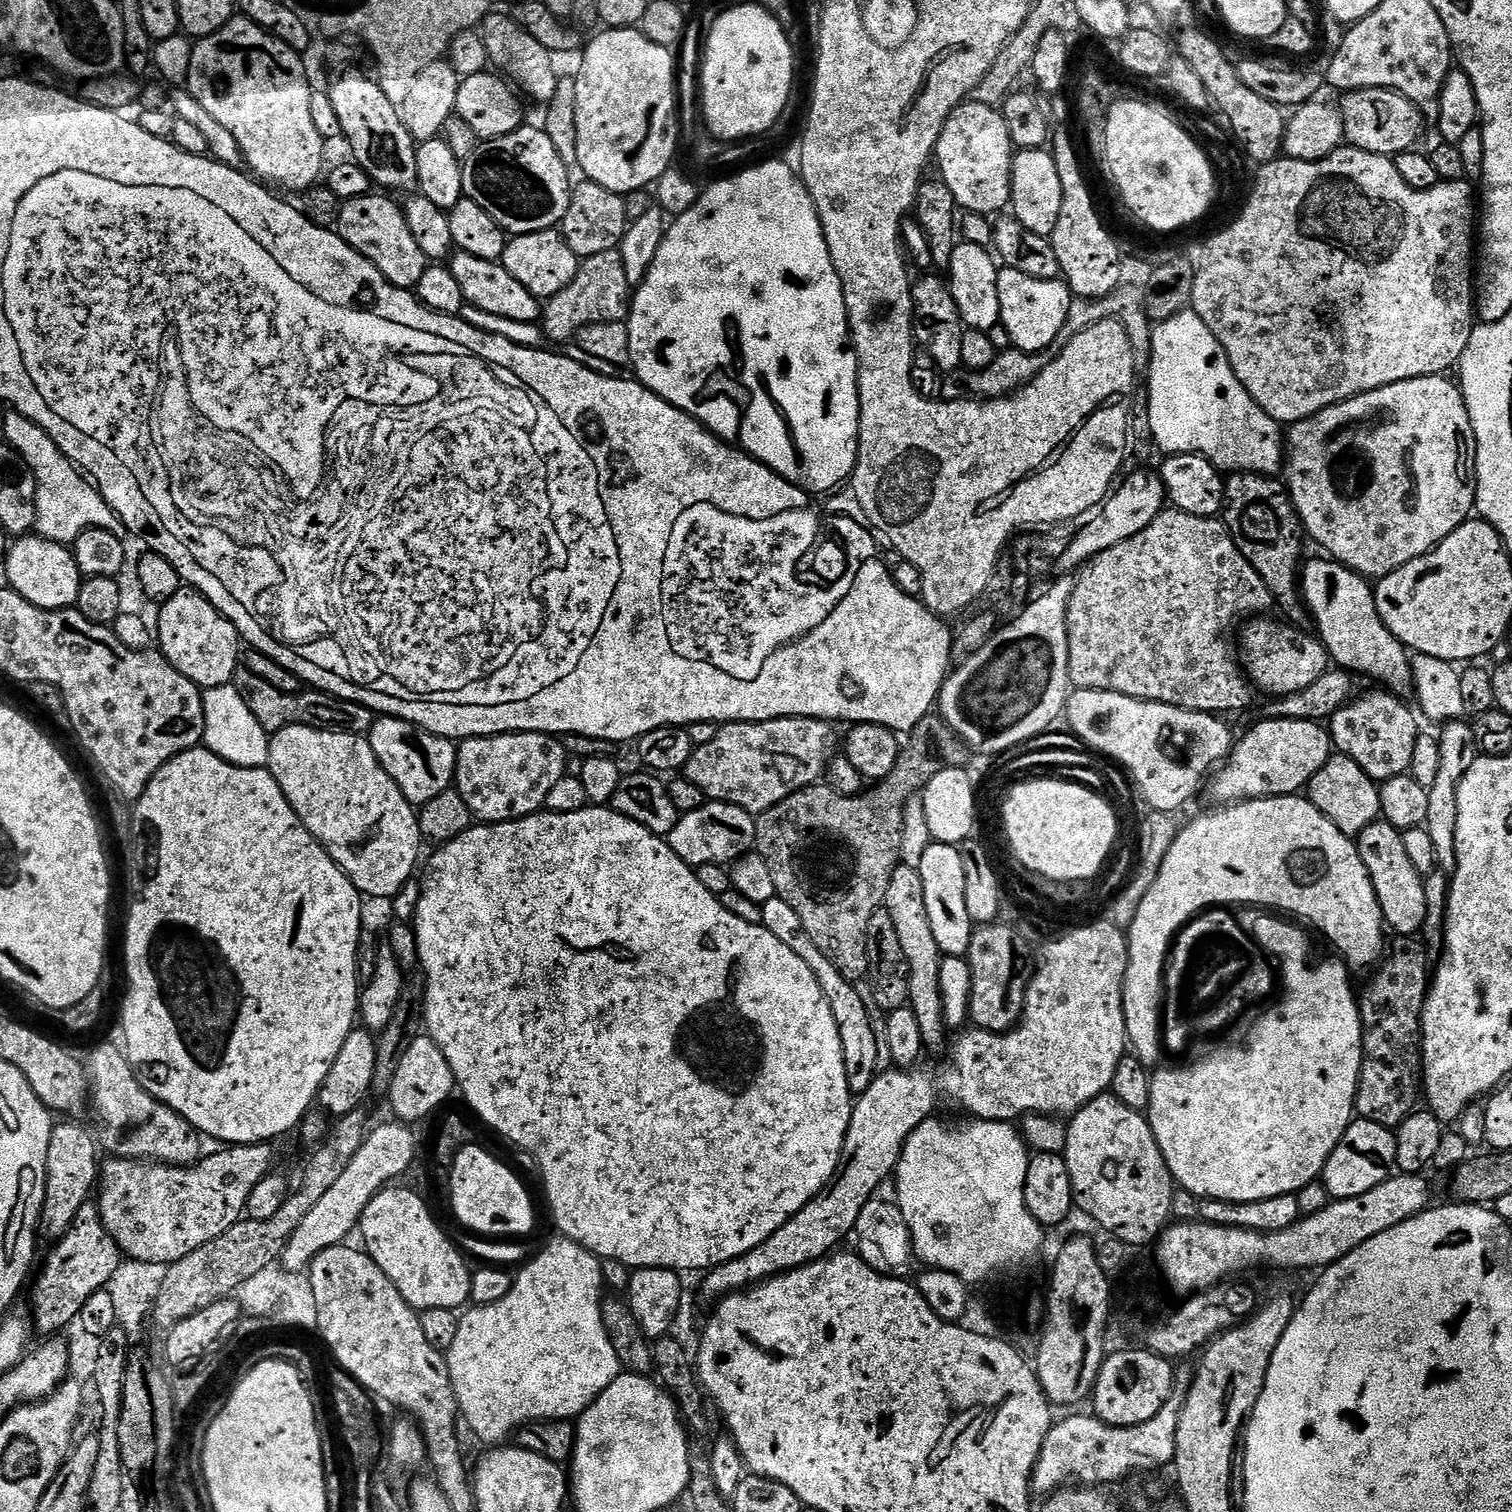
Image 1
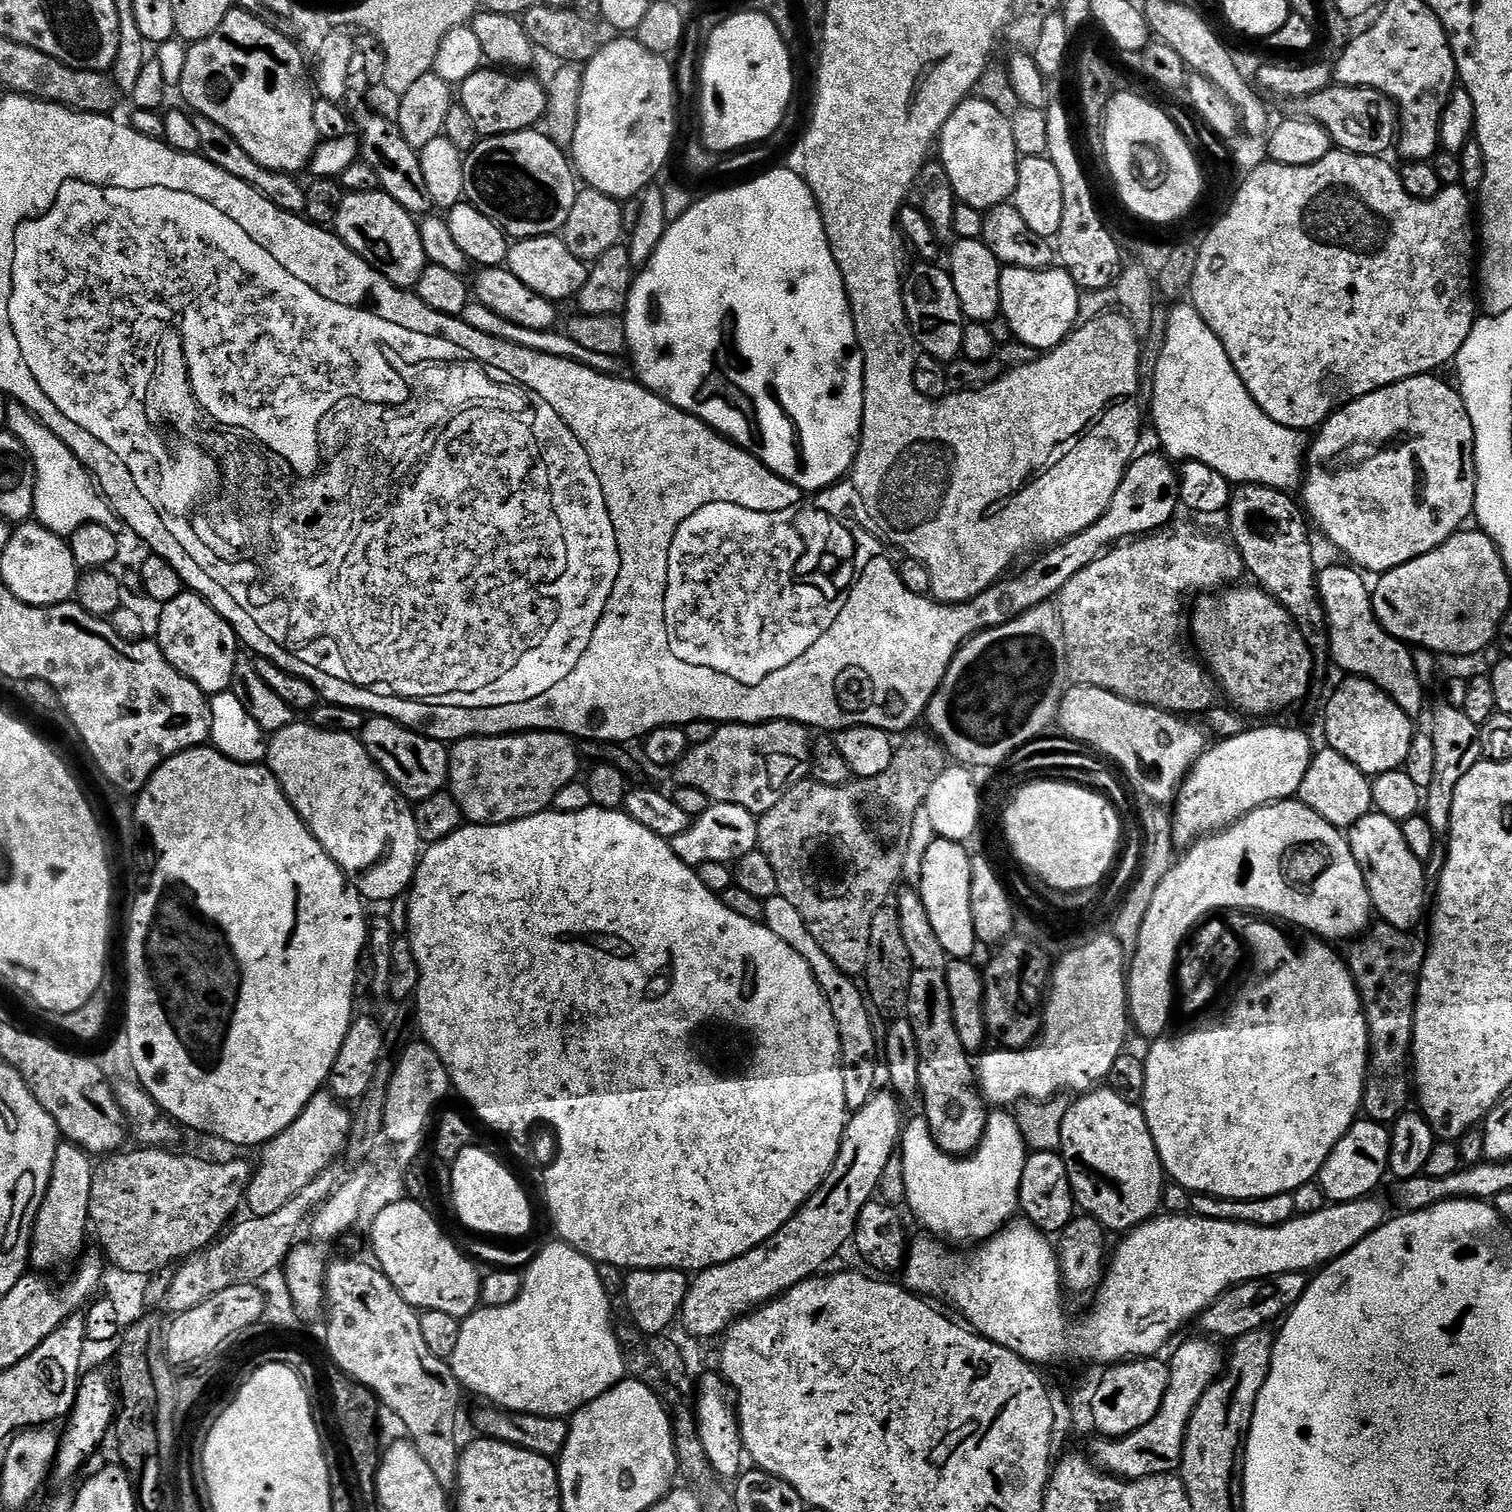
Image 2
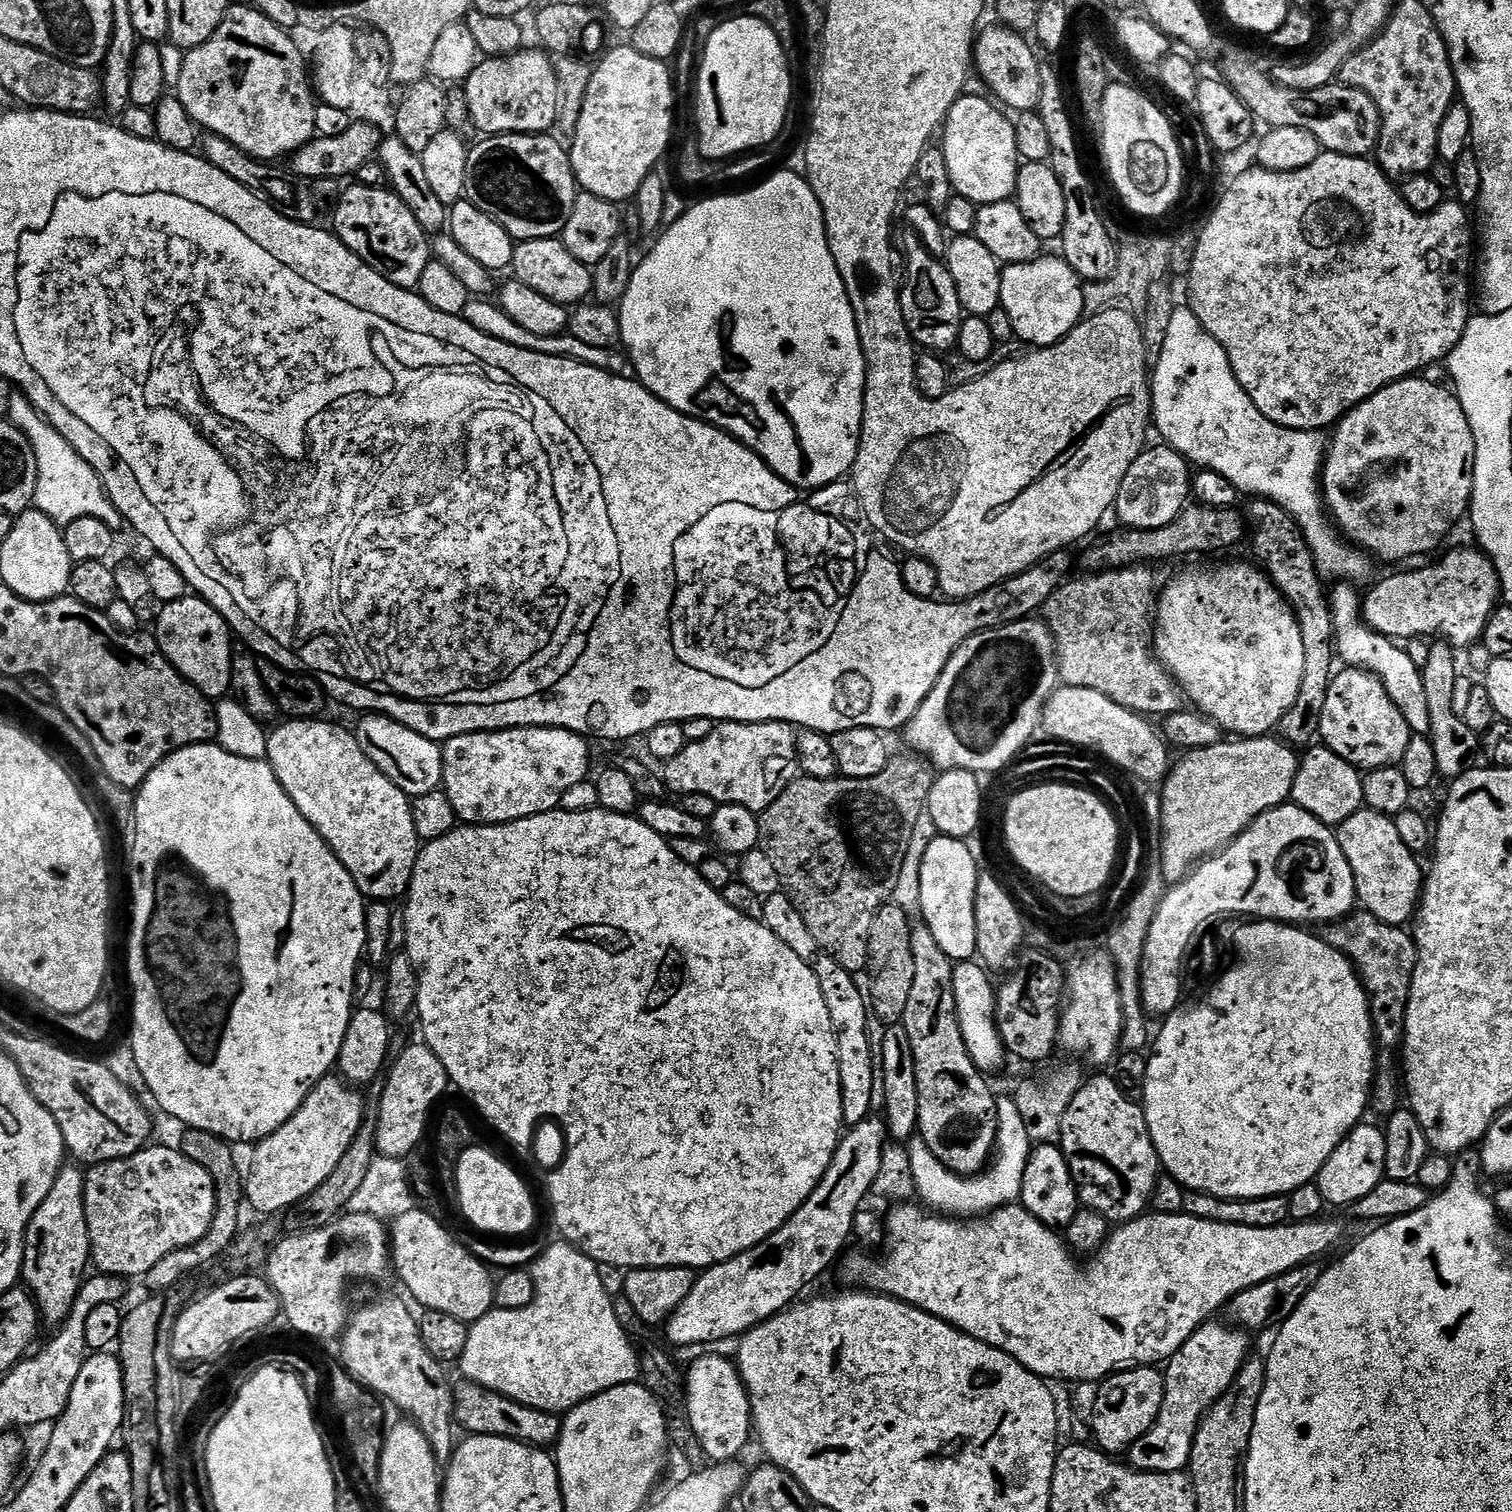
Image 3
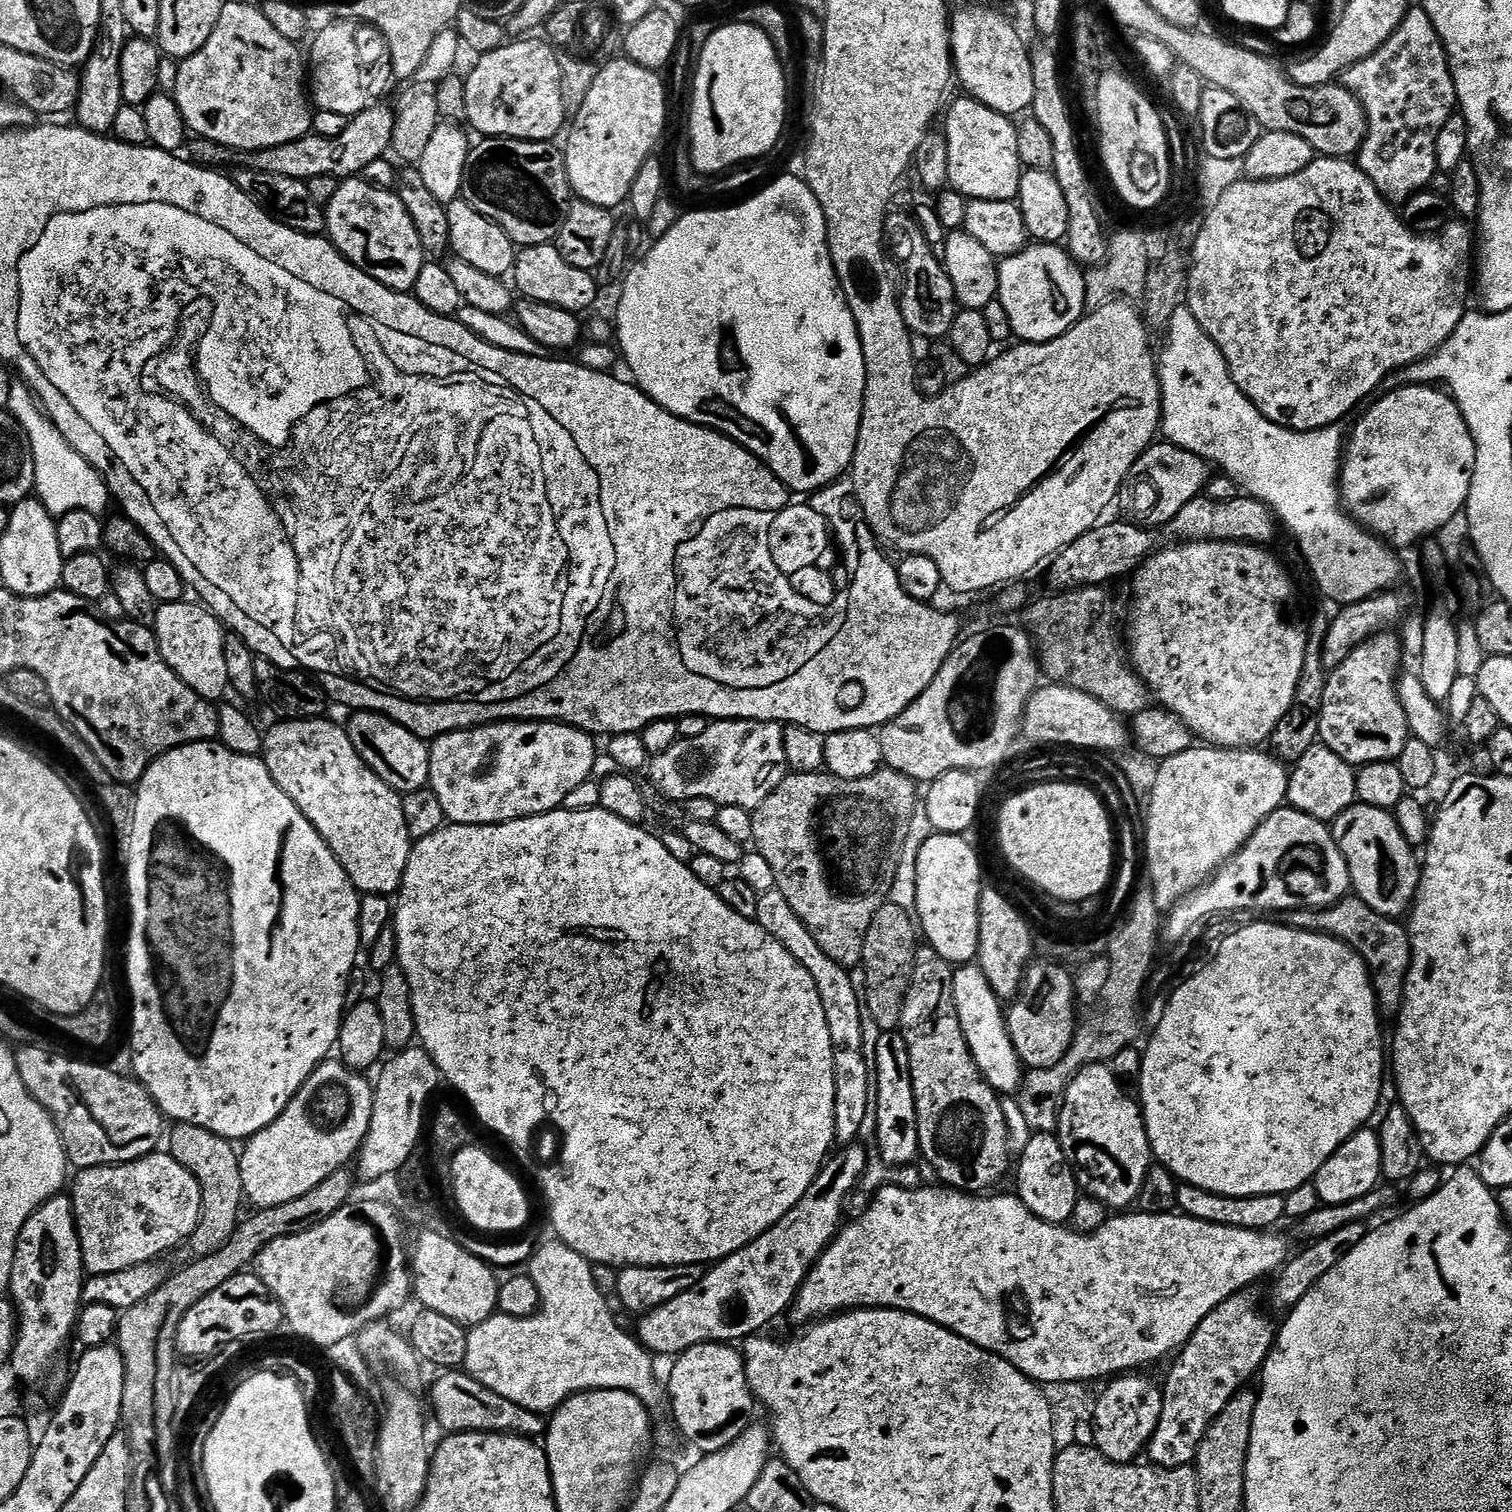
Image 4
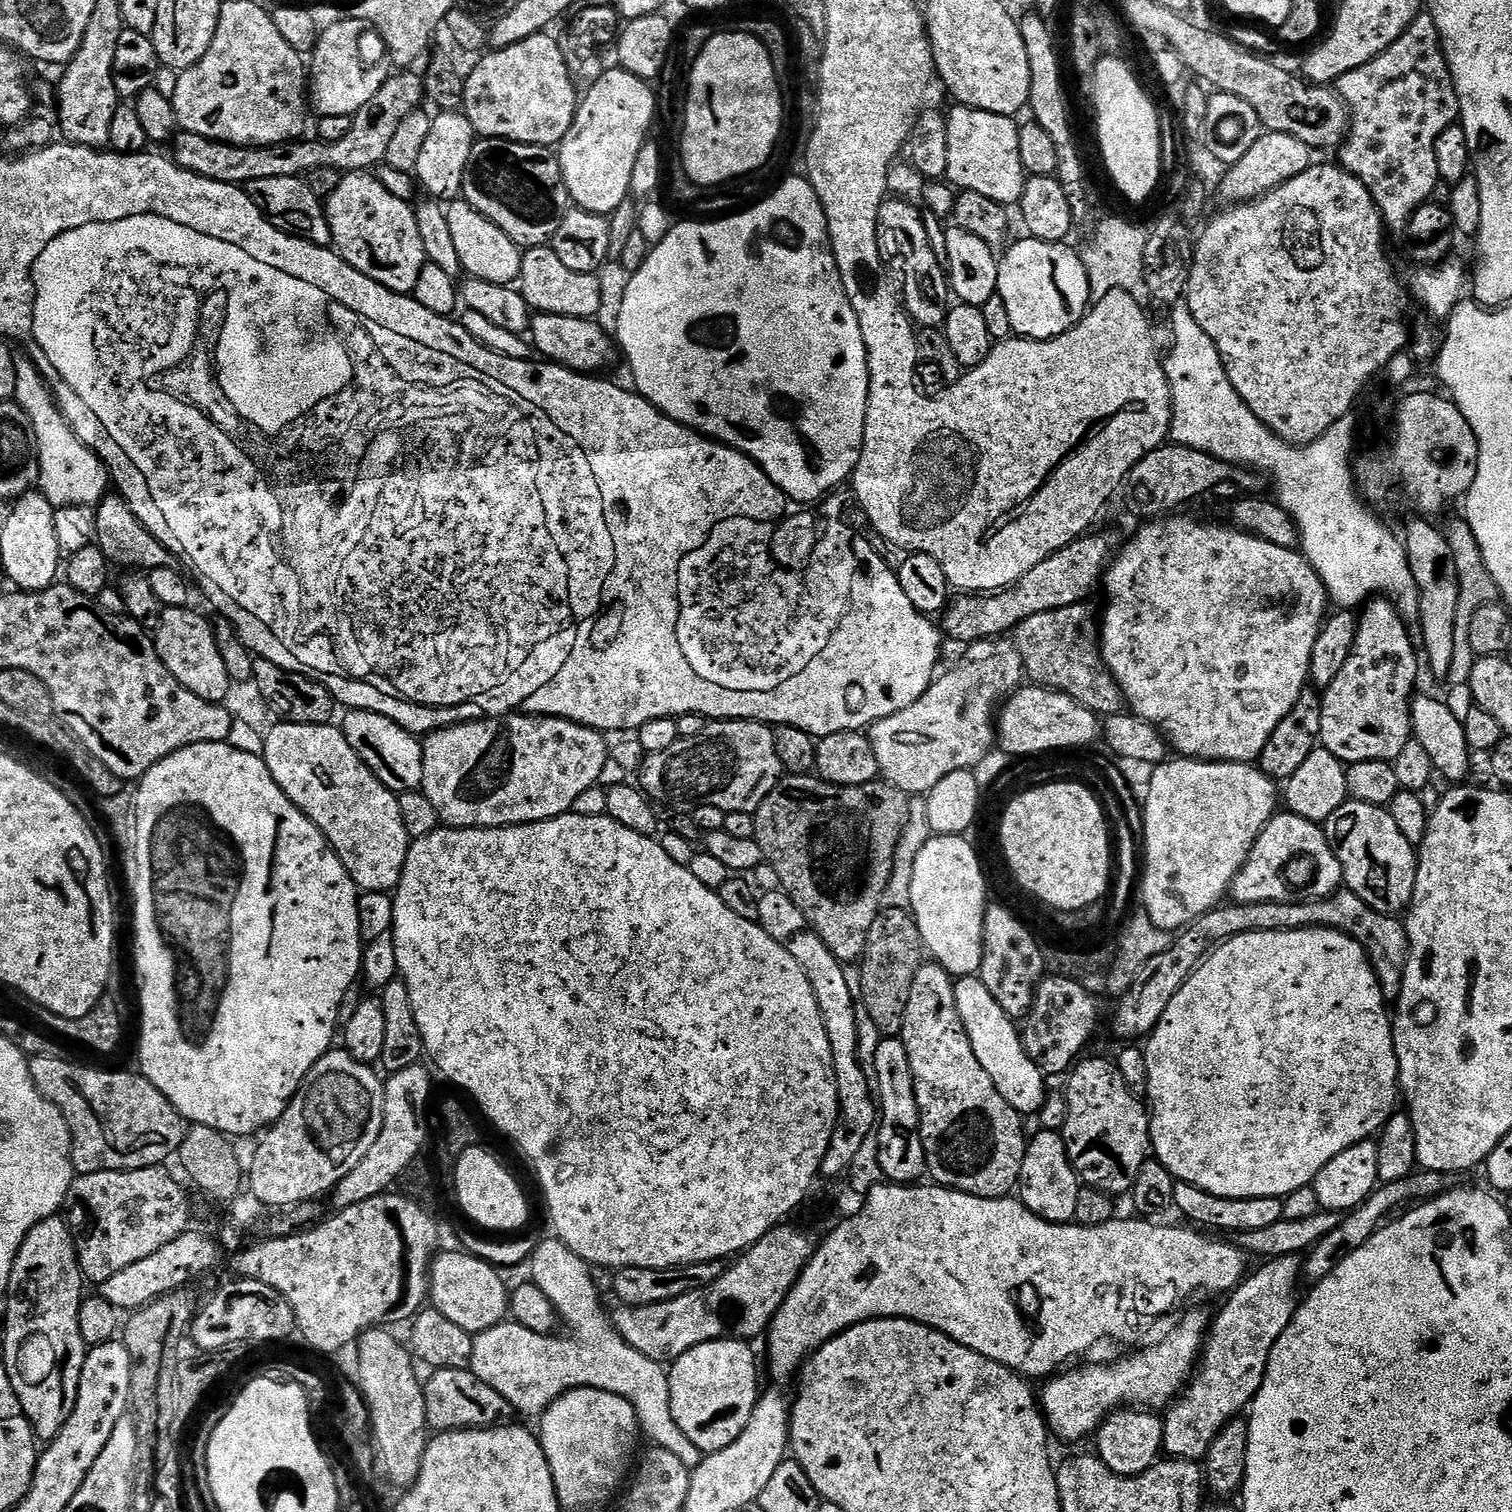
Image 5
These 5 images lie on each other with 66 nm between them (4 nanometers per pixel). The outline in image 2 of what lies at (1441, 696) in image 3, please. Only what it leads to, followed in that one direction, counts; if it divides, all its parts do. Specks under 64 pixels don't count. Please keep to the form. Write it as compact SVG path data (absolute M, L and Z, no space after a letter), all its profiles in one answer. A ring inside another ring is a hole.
M1449 702L1443 704L1432 716L1430 733L1434 744L1434 776L1432 784L1426 789L1426 815L1430 826L1438 834L1447 833L1452 794L1458 782L1474 765L1480 763L1484 755L1480 725L1466 718L1463 707L1456 707Z

